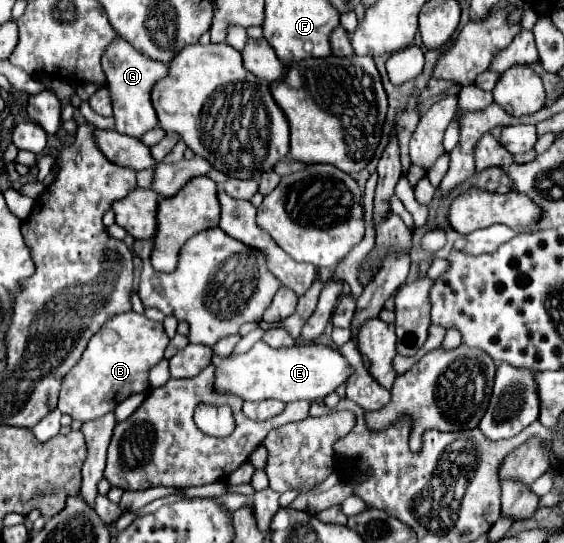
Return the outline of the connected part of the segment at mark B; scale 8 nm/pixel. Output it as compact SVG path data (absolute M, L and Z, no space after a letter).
M127 311L115 315L95 333L81 357L81 363L69 371L61 383L57 409L79 421L93 421L113 411L131 393L147 393L149 369L163 359L163 351L169 343L163 325L145 319L145 315Z

